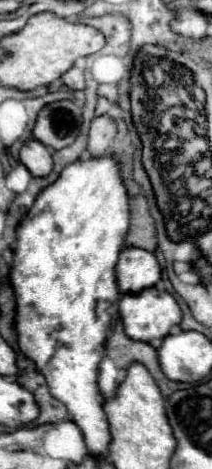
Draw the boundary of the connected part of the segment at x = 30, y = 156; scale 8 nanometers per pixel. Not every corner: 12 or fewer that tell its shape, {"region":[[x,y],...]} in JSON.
{"region":[[37,139],[21,147],[19,159],[33,177],[53,169],[51,151]]}

